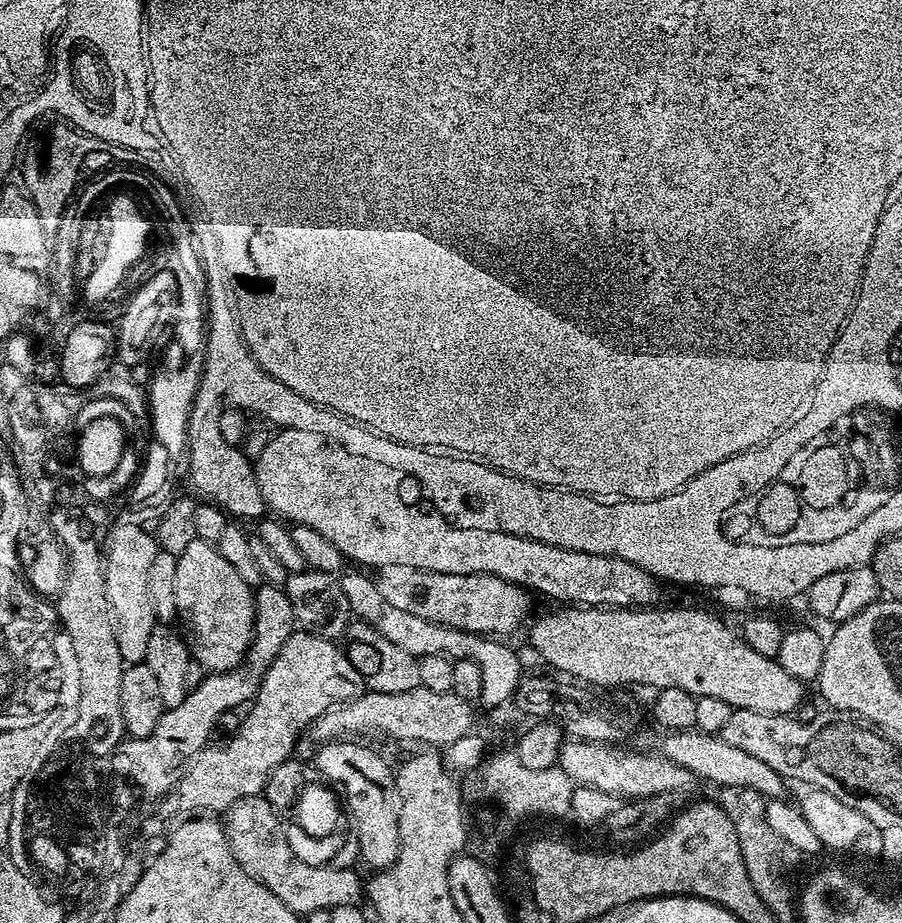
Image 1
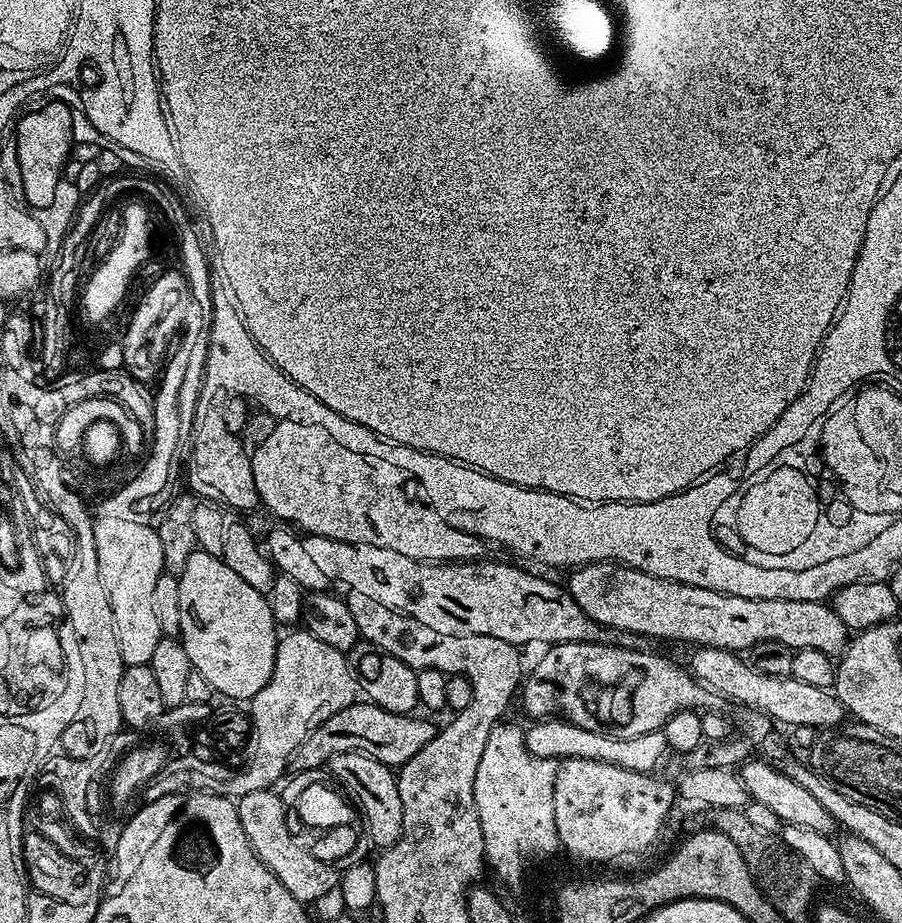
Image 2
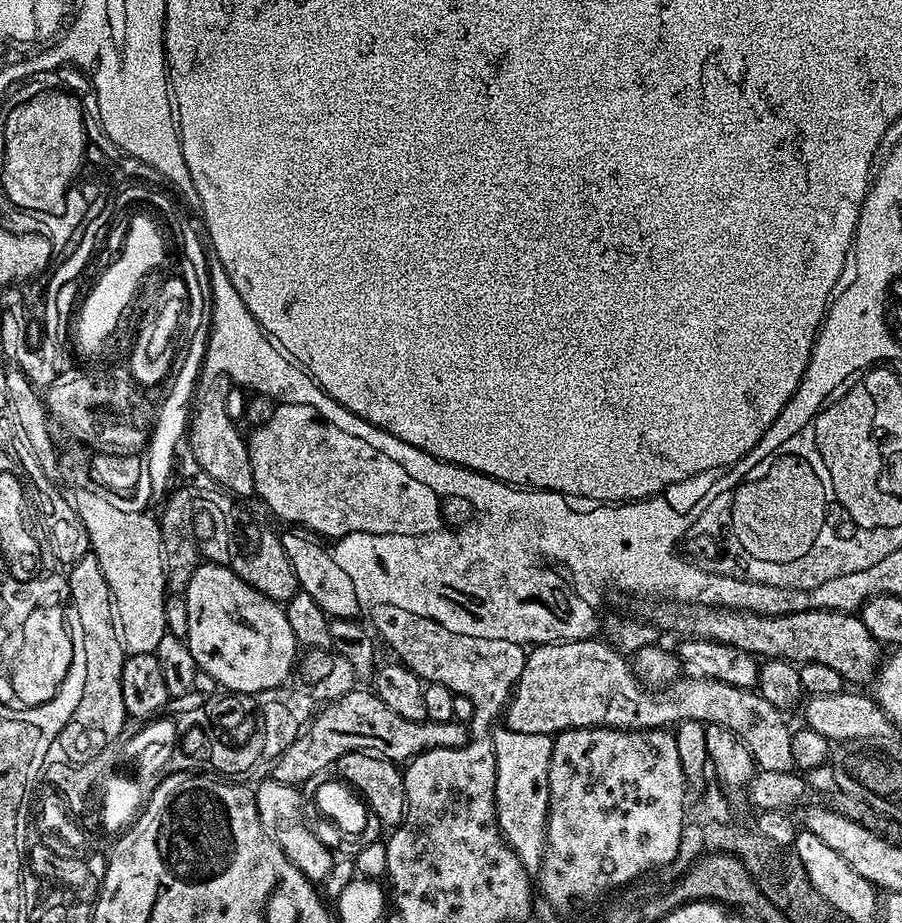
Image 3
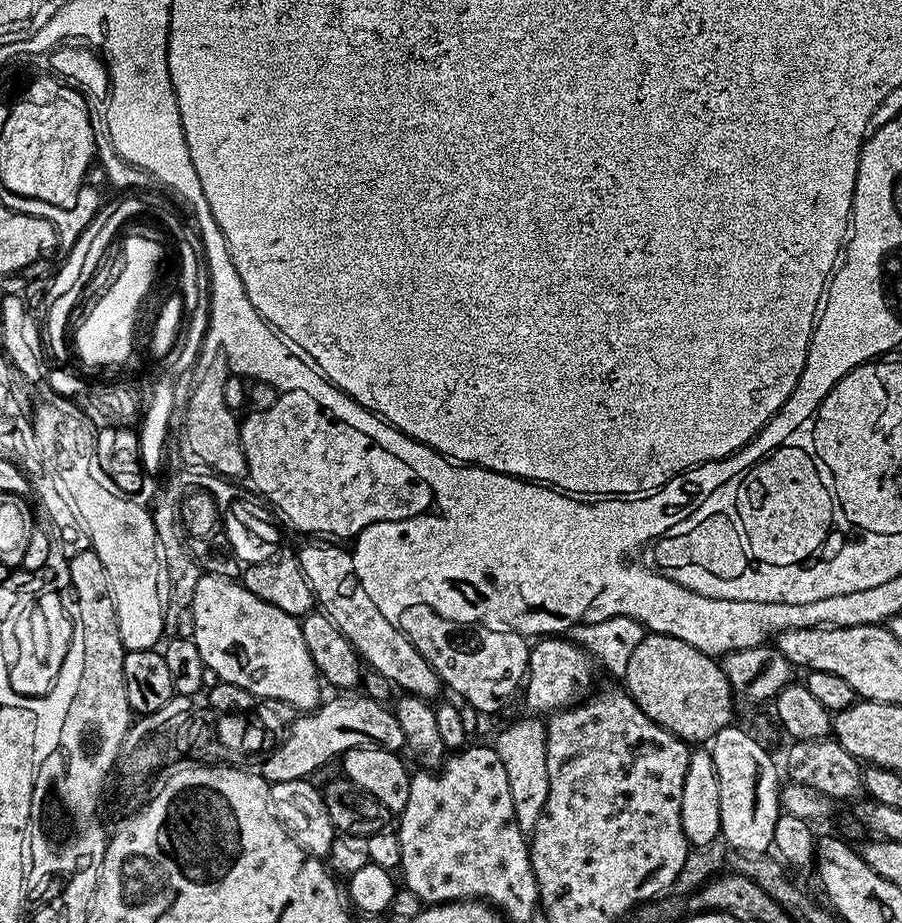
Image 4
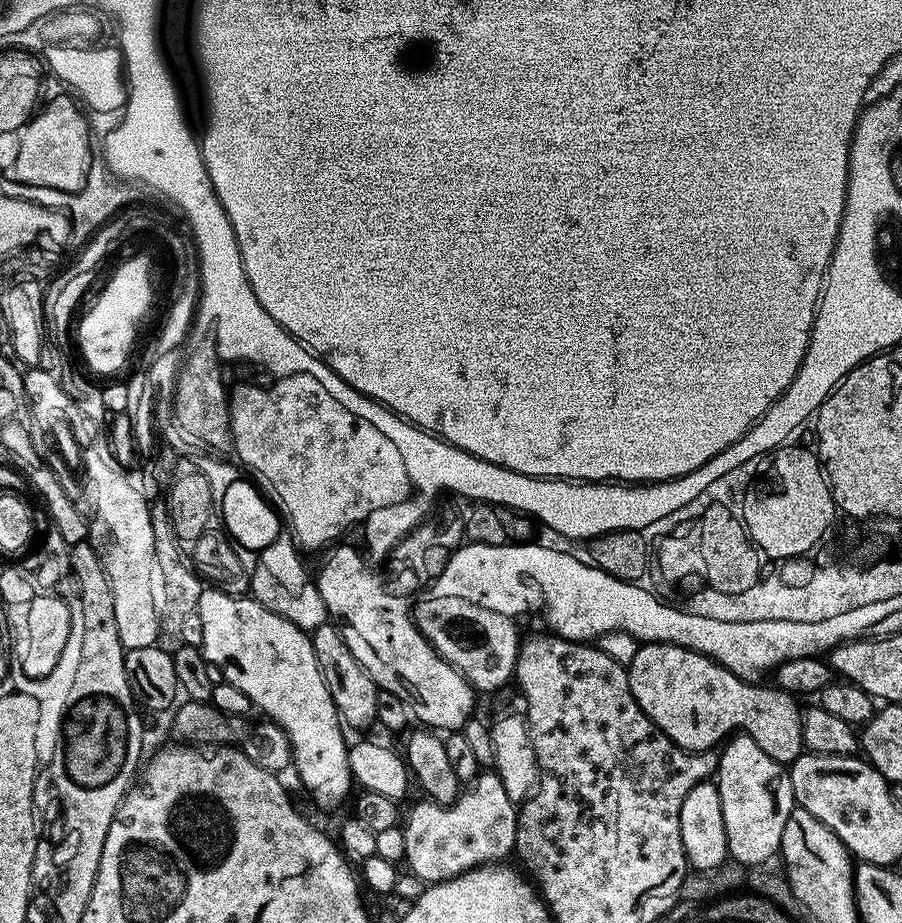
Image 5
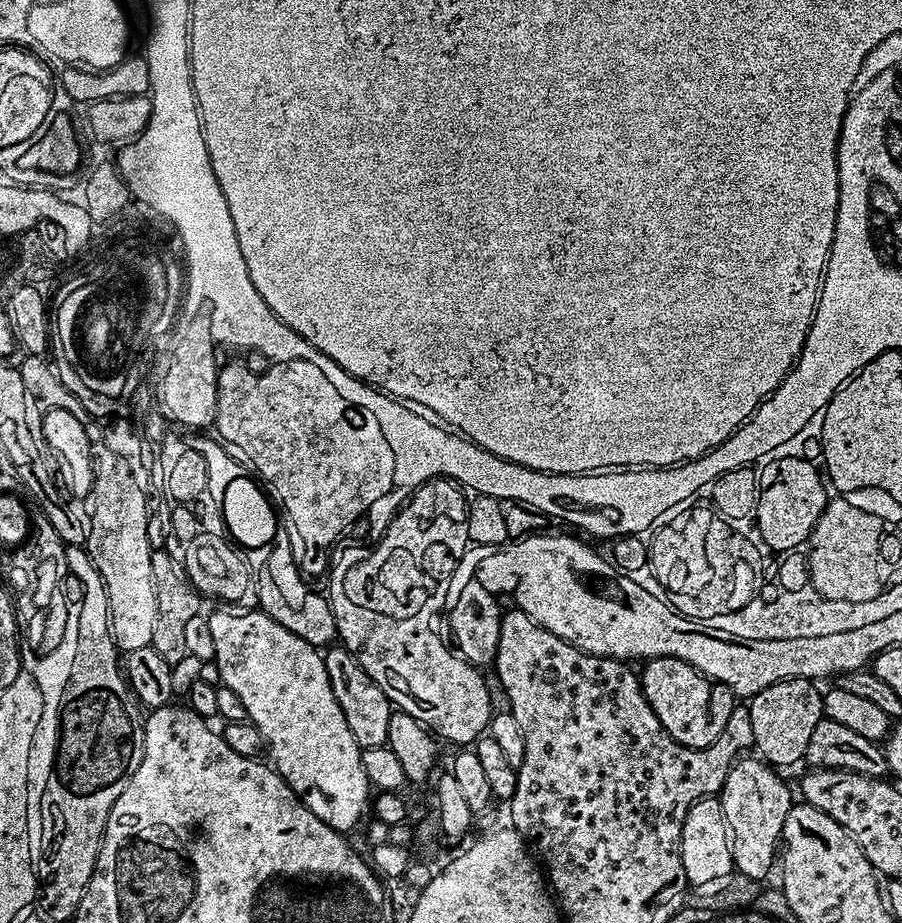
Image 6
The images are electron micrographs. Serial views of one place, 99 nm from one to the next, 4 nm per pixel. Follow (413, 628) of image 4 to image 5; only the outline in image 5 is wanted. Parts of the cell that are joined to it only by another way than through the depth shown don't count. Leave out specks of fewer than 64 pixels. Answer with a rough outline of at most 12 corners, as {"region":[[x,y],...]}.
{"region":[[460,600],[416,628],[481,693],[516,674],[517,621]]}

